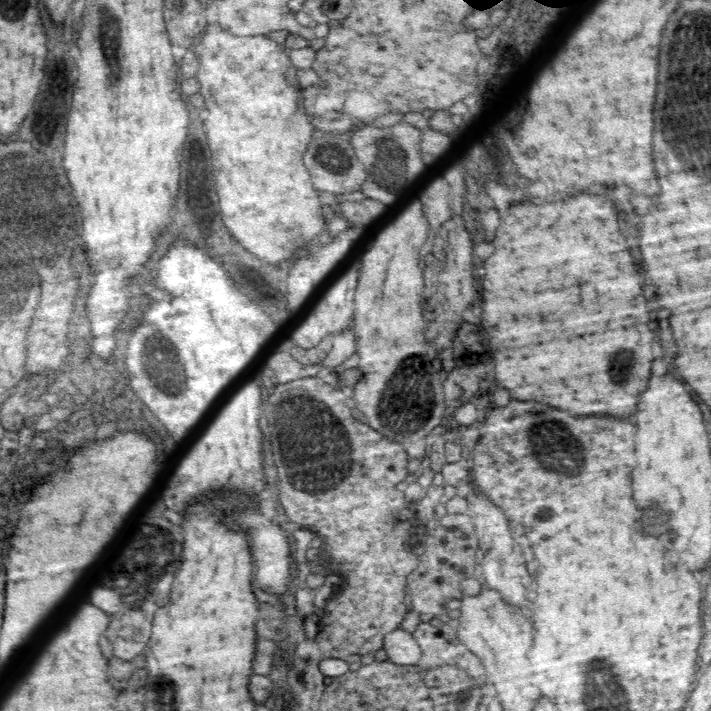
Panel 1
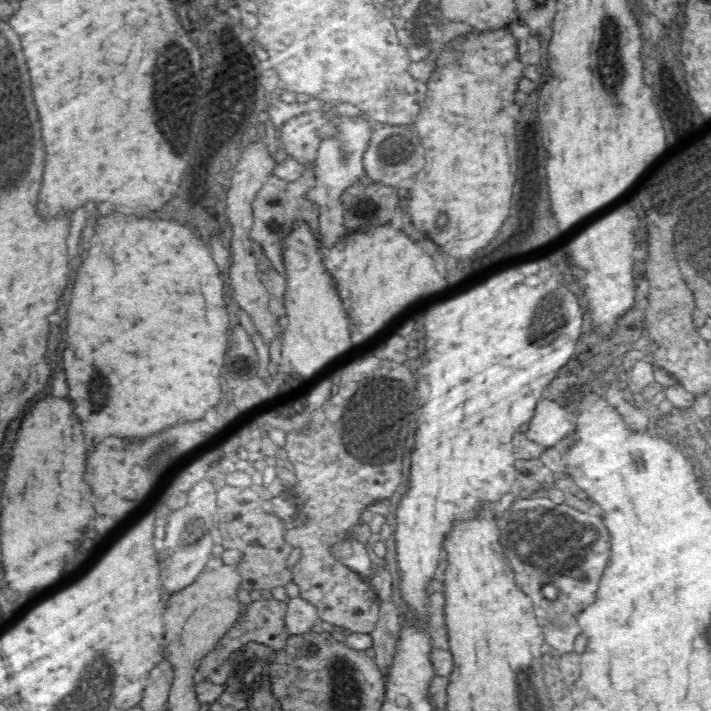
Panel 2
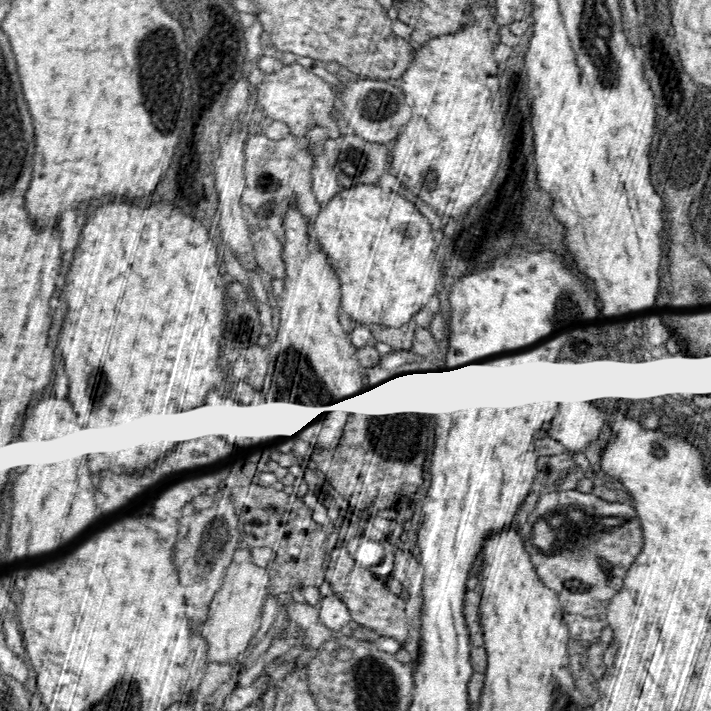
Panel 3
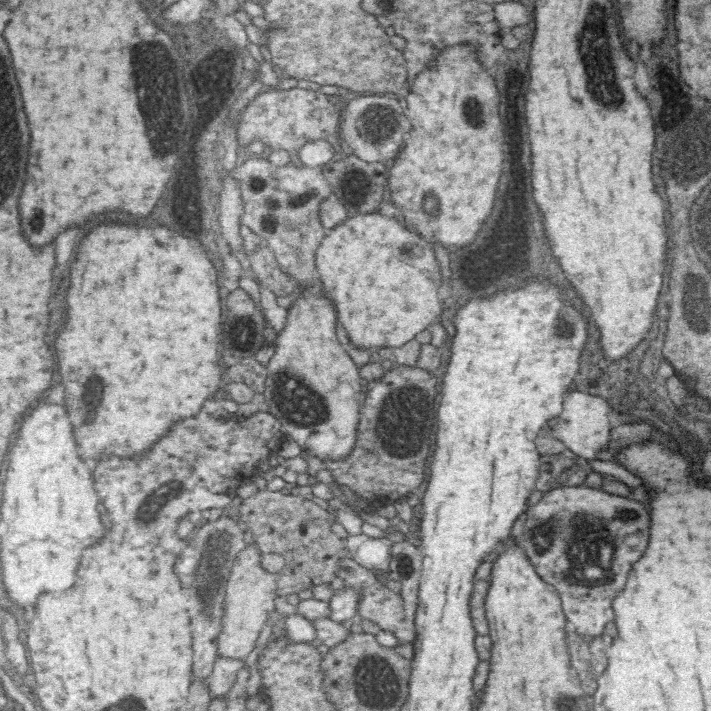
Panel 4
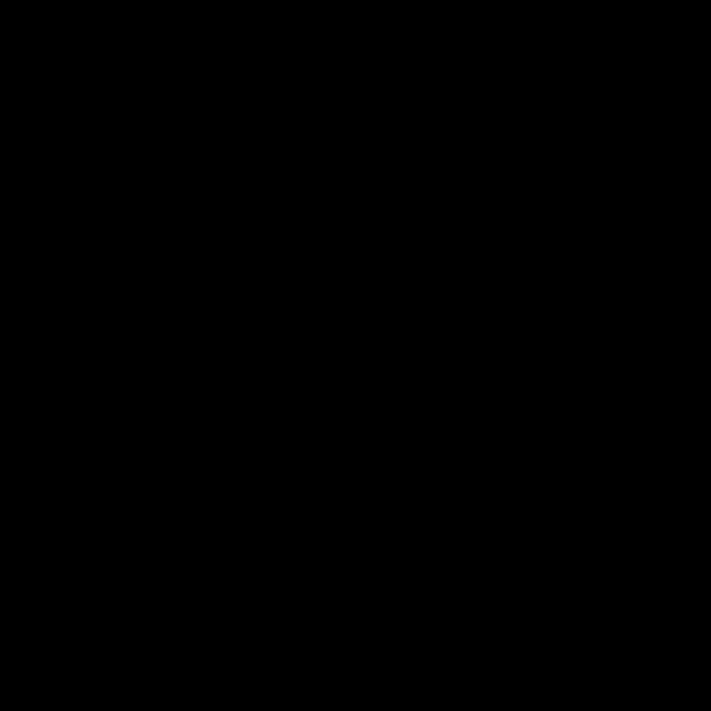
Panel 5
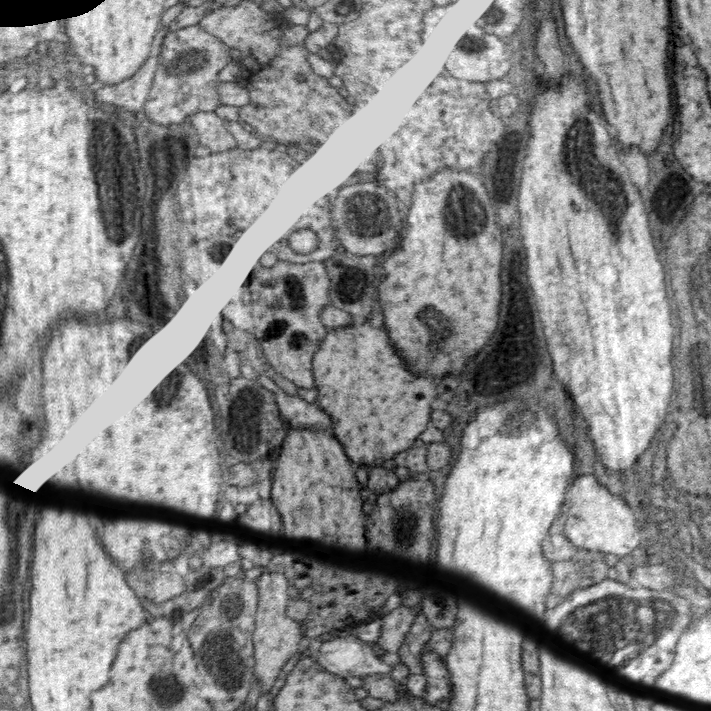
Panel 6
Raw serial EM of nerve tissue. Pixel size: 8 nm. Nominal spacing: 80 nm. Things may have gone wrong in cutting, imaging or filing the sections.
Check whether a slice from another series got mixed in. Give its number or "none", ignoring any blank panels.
none

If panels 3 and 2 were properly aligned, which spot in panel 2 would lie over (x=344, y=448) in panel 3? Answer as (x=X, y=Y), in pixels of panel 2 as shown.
(x=324, y=447)

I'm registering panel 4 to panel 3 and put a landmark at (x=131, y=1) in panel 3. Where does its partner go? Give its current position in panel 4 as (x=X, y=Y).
(x=131, y=8)

